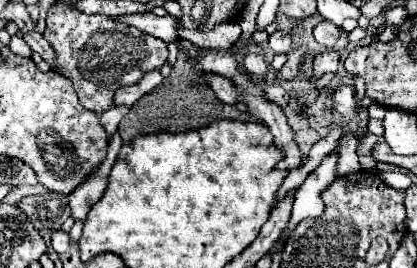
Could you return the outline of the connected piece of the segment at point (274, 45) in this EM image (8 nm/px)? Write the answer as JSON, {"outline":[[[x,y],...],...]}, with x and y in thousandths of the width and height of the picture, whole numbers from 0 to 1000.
{"outline":[[[662,116],[643,138],[643,175],[657,198],[691,198],[700,183],[700,146],[695,146],[695,131],[686,131],[676,116]]]}

